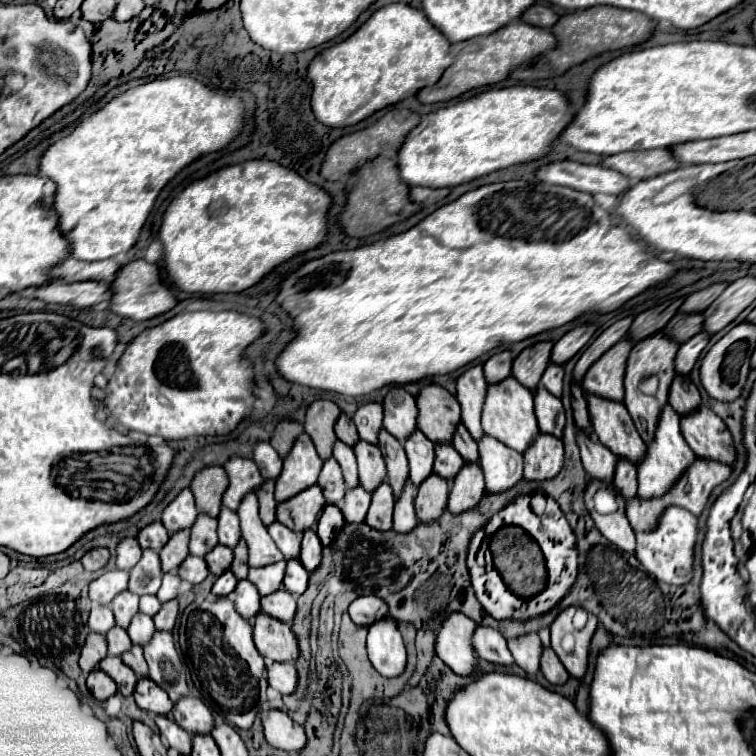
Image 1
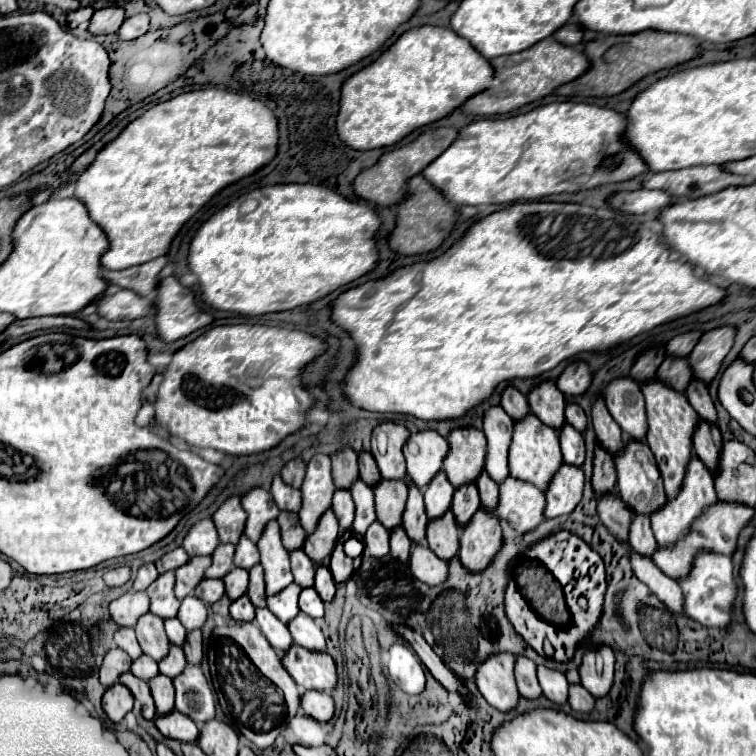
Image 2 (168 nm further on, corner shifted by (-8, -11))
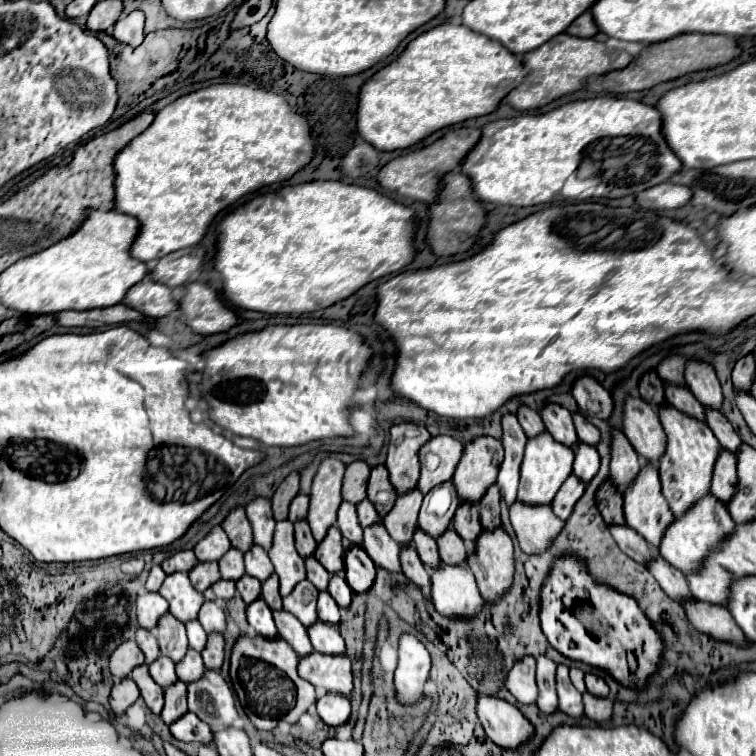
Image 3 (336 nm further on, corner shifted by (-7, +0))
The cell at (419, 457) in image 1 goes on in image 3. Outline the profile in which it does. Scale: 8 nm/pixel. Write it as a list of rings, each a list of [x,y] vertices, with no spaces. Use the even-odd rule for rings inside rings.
[[[447,481],[434,487],[424,497],[424,504],[420,508],[420,518],[418,518],[418,526],[424,528],[424,532],[428,532],[432,538],[438,538],[444,534],[446,528],[450,528],[452,524],[452,516],[454,516],[454,508],[458,506],[458,502],[452,501],[452,482]]]

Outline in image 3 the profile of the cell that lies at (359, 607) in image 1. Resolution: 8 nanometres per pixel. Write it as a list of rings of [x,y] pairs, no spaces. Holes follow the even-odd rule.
[[[478,692],[476,716],[486,736],[504,748],[516,748],[522,742],[526,742],[532,734],[532,726],[520,714],[520,710],[498,696],[488,696]]]

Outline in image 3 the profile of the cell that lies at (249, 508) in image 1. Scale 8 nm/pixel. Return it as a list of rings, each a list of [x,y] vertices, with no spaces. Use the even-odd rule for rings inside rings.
[[[290,520],[276,522],[272,548],[268,550],[268,556],[272,560],[274,572],[280,578],[280,594],[286,596],[292,586],[306,578],[304,572],[304,560],[294,548],[294,532]]]

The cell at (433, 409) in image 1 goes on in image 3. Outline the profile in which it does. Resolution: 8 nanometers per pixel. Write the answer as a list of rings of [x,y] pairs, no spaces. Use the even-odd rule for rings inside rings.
[[[476,436],[464,444],[464,452],[452,476],[460,500],[476,504],[480,496],[484,496],[488,486],[496,482],[502,456],[502,444],[492,436]]]

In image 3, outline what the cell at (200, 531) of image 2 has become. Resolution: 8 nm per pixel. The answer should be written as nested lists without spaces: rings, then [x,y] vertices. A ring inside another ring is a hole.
[[[214,526],[196,546],[194,546],[194,554],[198,560],[220,560],[220,556],[224,556],[224,552],[228,552],[230,548],[230,540],[226,536],[226,532],[220,526]]]

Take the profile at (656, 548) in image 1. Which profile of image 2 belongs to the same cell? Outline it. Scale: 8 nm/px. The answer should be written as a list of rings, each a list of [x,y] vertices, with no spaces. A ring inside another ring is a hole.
[[[699,553],[695,557],[689,577],[679,581],[679,587],[685,593],[685,609],[691,619],[699,621],[705,627],[717,627],[717,629],[727,629],[731,625],[739,585],[733,577],[733,563],[729,557],[717,553]]]

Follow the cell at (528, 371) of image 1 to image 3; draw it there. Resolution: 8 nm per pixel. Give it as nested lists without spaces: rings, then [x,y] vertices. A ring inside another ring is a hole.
[[[546,404],[540,412],[546,430],[552,434],[552,438],[556,438],[558,442],[566,444],[566,446],[576,446],[576,430],[572,424],[572,414],[560,406],[560,404]]]

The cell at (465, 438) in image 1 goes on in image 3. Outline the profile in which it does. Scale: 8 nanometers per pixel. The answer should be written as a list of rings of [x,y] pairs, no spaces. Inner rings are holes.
[[[492,484],[482,496],[482,500],[478,502],[478,512],[480,512],[480,520],[484,528],[496,528],[496,524],[500,524],[498,504],[500,504],[500,488],[498,484]]]

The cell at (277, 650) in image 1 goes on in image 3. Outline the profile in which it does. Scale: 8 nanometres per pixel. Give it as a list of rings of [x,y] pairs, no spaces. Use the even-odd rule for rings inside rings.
[[[310,652],[308,656],[300,656],[298,674],[308,680],[318,694],[336,692],[350,696],[352,692],[352,664],[348,656]]]

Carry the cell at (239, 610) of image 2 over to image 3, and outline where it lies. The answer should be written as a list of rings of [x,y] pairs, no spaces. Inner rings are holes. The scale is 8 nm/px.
[[[254,600],[246,606],[246,618],[248,618],[248,624],[262,636],[270,638],[270,636],[276,636],[276,626],[274,626],[274,620],[272,620],[272,610],[264,604],[264,600]]]

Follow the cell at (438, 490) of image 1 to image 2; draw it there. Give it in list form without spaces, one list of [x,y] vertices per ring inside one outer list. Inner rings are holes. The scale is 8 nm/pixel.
[[[447,511],[441,519],[429,521],[427,525],[427,545],[439,559],[453,559],[459,547],[459,533],[461,527],[455,523],[451,511]]]

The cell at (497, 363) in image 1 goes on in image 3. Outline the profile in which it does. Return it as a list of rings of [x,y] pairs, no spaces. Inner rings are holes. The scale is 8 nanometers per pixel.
[[[520,406],[516,416],[518,416],[518,422],[524,428],[526,436],[536,436],[536,434],[540,434],[544,430],[540,414],[536,410],[532,410],[530,406]]]

